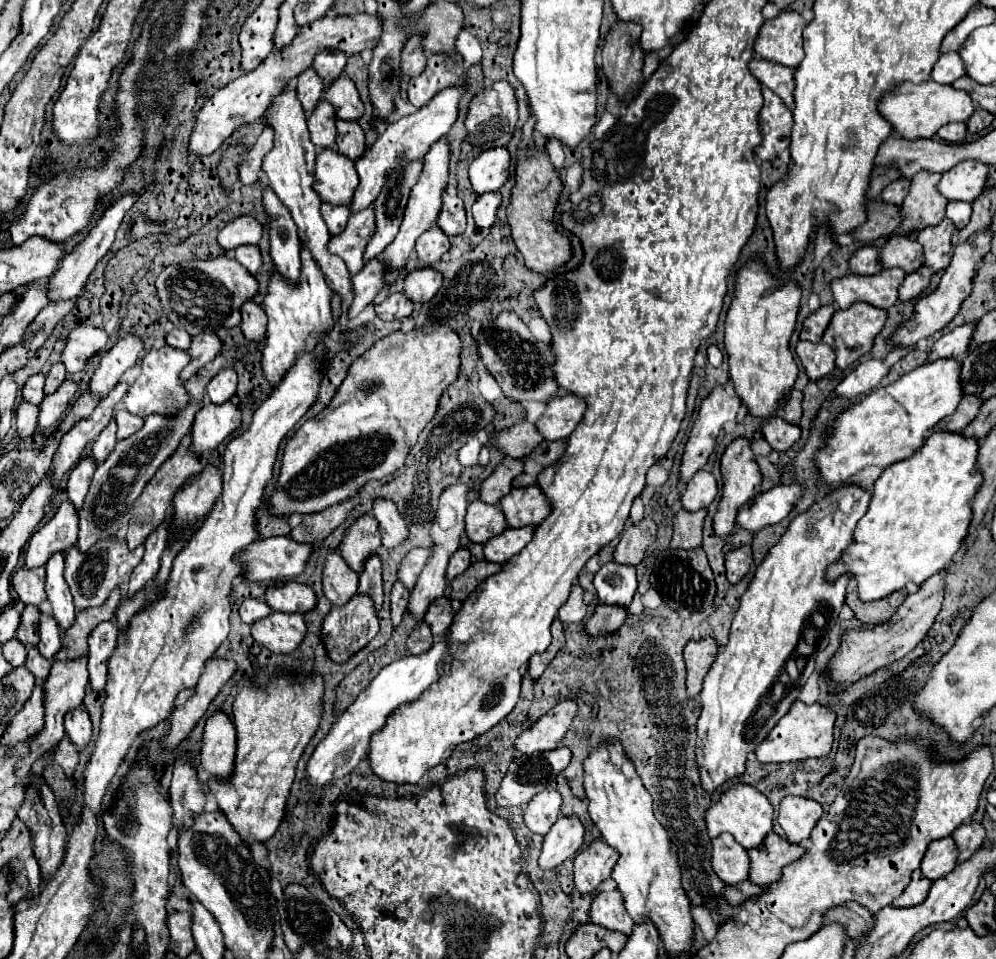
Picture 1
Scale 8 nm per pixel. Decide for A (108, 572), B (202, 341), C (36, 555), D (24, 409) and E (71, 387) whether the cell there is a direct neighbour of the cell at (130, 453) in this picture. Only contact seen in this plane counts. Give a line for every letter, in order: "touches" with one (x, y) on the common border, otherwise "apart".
A: touches (94, 544)
B: touches (194, 374)
C: touches (77, 528)
D: apart
E: apart

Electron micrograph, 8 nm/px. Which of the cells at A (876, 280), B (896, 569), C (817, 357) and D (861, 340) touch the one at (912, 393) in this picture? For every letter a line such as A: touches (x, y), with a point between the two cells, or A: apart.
A: apart
B: touches (914, 454)
C: apart
D: apart

